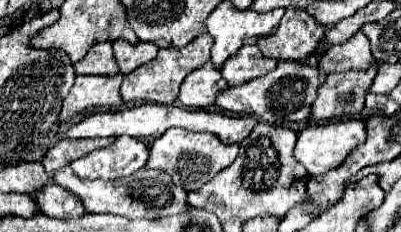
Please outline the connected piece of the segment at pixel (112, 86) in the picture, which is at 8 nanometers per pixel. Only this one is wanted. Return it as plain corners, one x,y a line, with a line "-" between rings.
122,73
114,77
102,77
102,75
88,75
88,77
76,77
74,87
70,89
70,95
64,99
60,121
72,119
76,113
82,113
88,107
120,107
120,85
122,85

